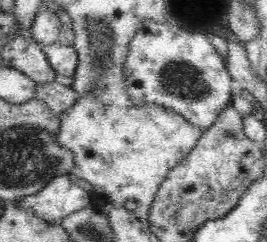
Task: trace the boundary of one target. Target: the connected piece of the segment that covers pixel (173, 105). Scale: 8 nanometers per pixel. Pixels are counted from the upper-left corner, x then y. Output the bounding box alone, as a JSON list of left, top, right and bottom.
[124,22,232,130]

